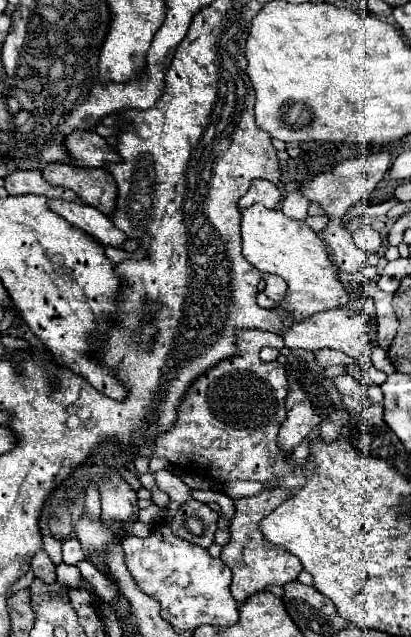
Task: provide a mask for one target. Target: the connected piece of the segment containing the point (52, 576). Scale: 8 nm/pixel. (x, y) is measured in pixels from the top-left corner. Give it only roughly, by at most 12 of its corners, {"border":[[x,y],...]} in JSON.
{"border":[[44,550],[34,554],[32,572],[44,584],[56,582],[56,566]]}

